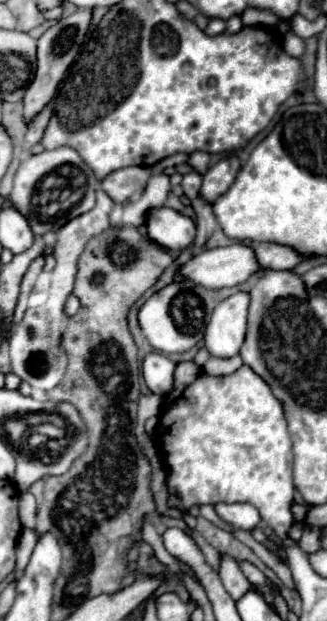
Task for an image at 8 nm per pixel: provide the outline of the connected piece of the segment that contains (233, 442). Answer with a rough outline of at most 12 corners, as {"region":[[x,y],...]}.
{"region":[[248,365],[174,369],[168,505],[294,523],[282,403]]}

